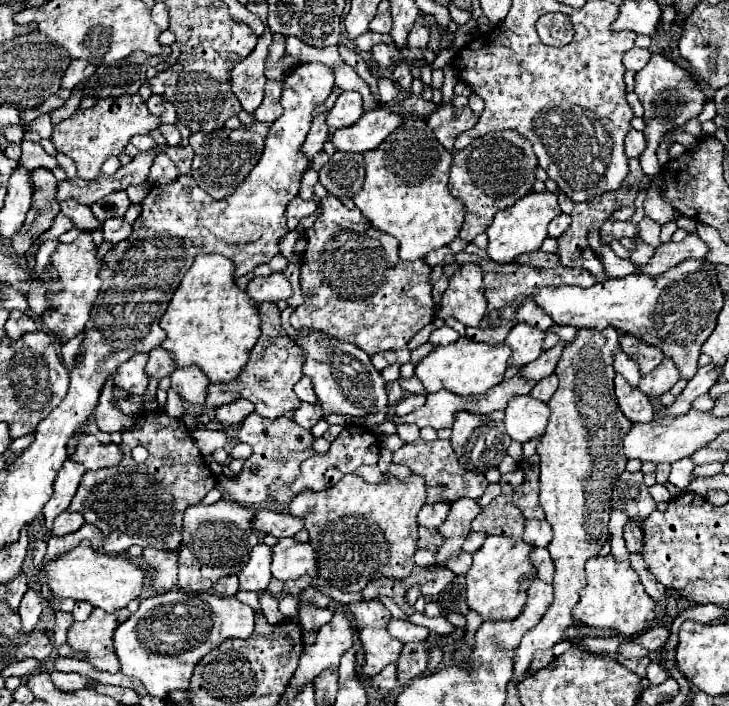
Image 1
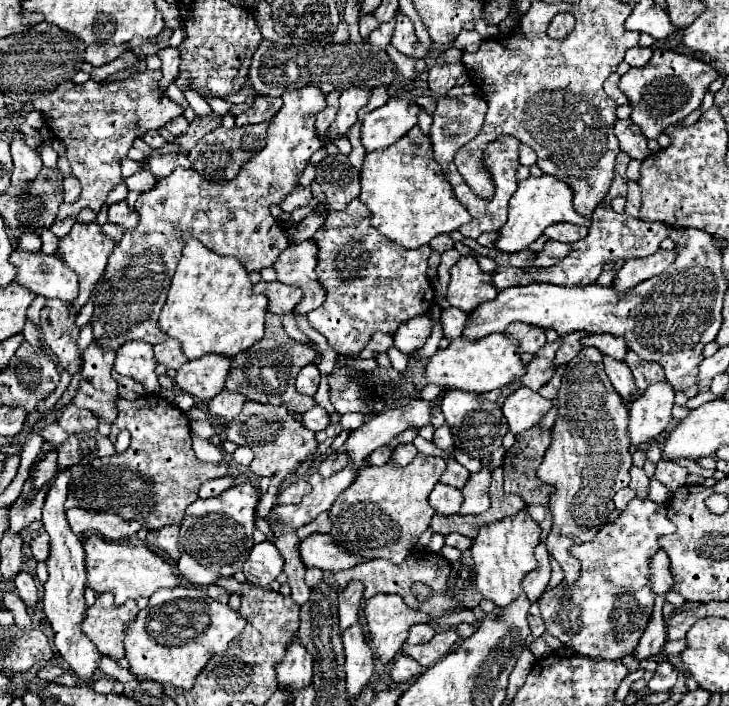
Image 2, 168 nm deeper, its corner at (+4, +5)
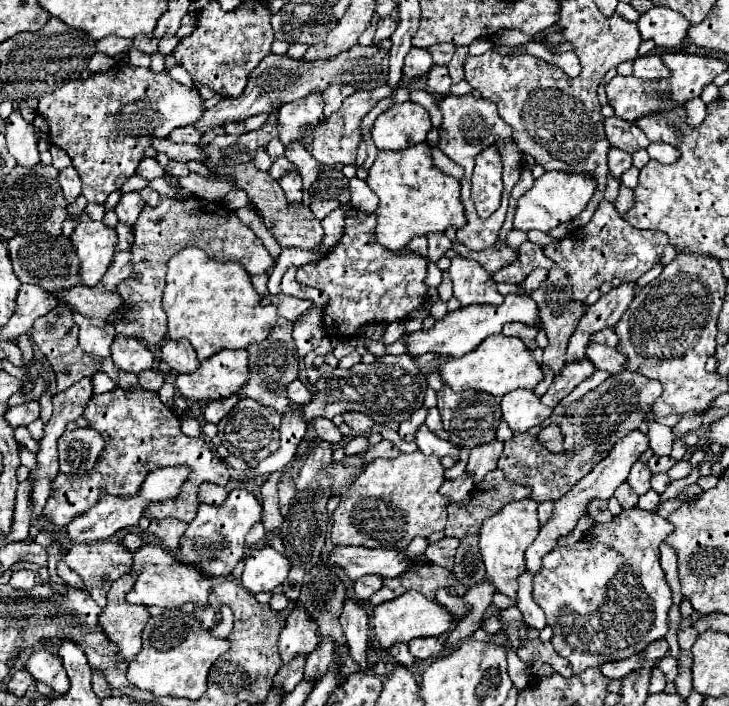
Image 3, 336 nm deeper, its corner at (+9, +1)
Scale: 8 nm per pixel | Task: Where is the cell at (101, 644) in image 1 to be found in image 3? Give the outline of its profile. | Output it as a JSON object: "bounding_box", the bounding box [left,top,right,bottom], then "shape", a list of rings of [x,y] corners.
{"bounding_box":[100,573,150,661],"shape":[[[136,573],[114,581],[108,591],[108,605],[100,615],[106,635],[118,645],[120,655],[128,661],[132,661],[142,649],[142,629],[150,619],[146,605],[130,605],[126,601],[126,591],[134,587],[134,581]]]}

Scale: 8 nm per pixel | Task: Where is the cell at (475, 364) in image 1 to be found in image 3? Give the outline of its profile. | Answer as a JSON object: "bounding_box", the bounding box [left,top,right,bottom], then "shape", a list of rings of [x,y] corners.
{"bounding_box":[440,335,542,397],"shape":[[[494,335],[484,339],[482,345],[478,345],[474,351],[466,353],[460,359],[446,359],[440,365],[440,375],[446,385],[450,385],[454,391],[466,391],[466,389],[476,389],[476,391],[486,391],[496,397],[506,395],[508,391],[514,391],[518,387],[534,389],[542,379],[542,367],[532,359],[530,351],[518,337],[504,337]]]}

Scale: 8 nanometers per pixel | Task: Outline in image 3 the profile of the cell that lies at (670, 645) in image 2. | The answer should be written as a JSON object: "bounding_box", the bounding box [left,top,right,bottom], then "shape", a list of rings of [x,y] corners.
{"bounding_box":[678,629,698,650],"shape":[[[684,629],[678,633],[678,642],[681,649],[690,650],[694,645],[694,641],[698,639],[698,631],[696,629]]]}

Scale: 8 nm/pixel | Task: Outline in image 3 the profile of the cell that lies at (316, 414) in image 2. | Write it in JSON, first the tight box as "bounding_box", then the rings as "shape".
{"bounding_box":[314,417,344,445],"shape":[[[322,417],[314,419],[314,431],[316,431],[318,439],[328,441],[328,443],[332,443],[332,445],[340,445],[340,443],[344,441],[344,435],[342,435],[342,433],[338,431],[338,427],[336,427],[332,421],[328,421],[328,419],[322,419]]]}

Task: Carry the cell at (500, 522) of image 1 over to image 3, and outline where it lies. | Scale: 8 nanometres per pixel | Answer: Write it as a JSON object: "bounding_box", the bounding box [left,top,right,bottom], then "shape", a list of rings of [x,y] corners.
{"bounding_box":[444,469,530,539],"shape":[[[500,469],[492,471],[486,475],[486,479],[482,483],[478,483],[474,487],[474,491],[470,491],[470,495],[464,499],[464,503],[452,503],[448,507],[448,523],[444,533],[448,537],[456,537],[462,539],[466,535],[476,535],[482,527],[482,521],[494,513],[500,511],[500,507],[504,507],[508,501],[518,501],[522,497],[530,495],[530,487],[522,487],[522,485],[512,485],[504,479],[504,473]]]}

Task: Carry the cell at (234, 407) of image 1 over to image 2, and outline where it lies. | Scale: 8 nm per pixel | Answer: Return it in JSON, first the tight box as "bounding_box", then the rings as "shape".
{"bounding_box":[209,391,245,421],"shape":[[[221,391],[219,395],[215,395],[211,401],[209,401],[209,413],[219,417],[219,419],[225,419],[225,421],[231,421],[235,419],[243,405],[245,405],[245,397],[241,393],[231,393],[231,391]]]}

